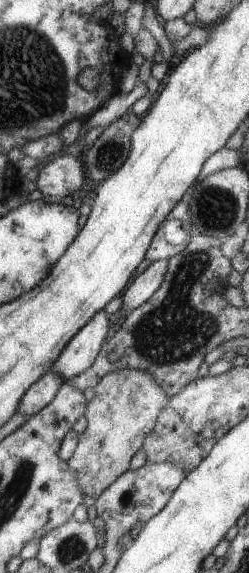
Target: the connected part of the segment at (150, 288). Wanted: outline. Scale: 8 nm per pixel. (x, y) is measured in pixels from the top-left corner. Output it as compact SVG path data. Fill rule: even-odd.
M168 259L158 260L150 264L142 274L136 276L136 278L128 284L125 292L121 295L126 310L132 312L146 302L146 300L150 300L154 292L156 292L156 290L162 286L162 282L164 282L166 266L168 266Z

